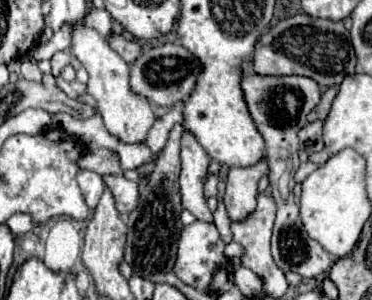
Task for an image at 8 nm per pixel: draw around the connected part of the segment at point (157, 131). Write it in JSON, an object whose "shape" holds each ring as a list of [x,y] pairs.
{"shape":[[[184,102],[176,104],[168,114],[164,114],[162,118],[158,118],[158,120],[154,122],[154,126],[150,128],[146,140],[148,140],[148,146],[152,148],[154,154],[158,154],[158,152],[164,148],[166,138],[168,138],[168,132],[172,130],[172,126],[174,126],[176,122],[182,122],[182,120],[184,120],[182,108],[184,108]]]}

